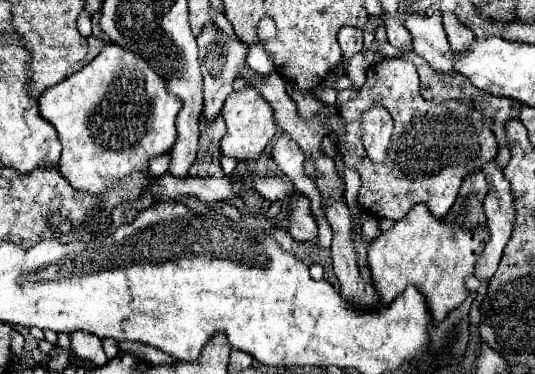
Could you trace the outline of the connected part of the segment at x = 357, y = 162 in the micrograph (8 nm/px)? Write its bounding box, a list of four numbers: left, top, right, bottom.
[341,55,497,219]

